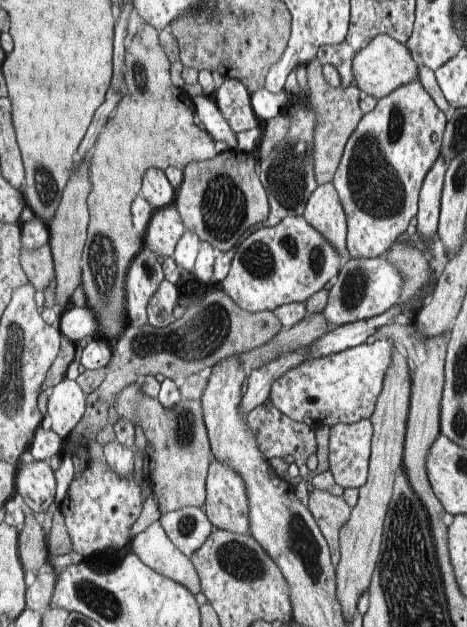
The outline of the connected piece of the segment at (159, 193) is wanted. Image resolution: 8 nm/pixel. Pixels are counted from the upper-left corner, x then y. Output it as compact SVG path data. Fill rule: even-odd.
M151 168L142 179L141 196L148 201L153 210L158 210L174 204L177 190L171 187L163 170Z

